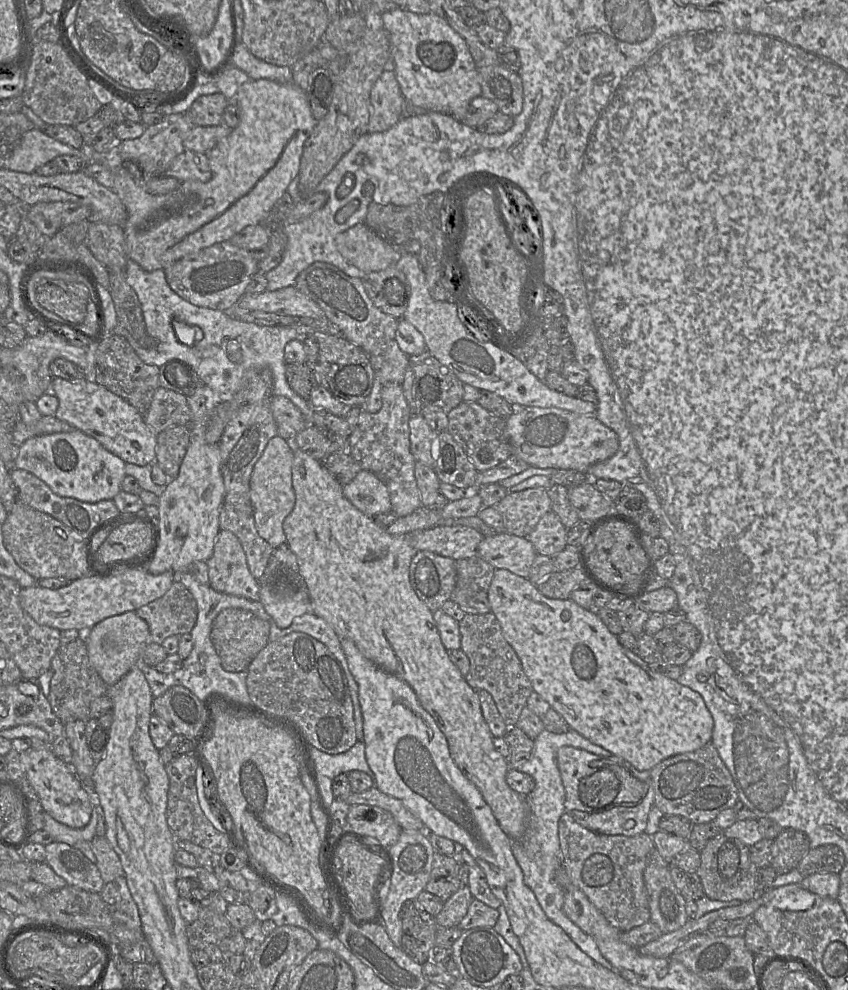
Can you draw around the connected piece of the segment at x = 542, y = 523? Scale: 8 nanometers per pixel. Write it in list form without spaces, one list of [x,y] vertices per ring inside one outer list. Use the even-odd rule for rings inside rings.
[[[550,510],[525,537],[533,544],[538,555],[554,557],[567,546],[568,530],[558,515]]]

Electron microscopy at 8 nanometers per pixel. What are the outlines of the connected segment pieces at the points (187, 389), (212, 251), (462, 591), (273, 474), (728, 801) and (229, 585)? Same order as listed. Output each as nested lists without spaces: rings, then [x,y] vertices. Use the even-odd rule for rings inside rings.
[[[172,360],[159,367],[159,386],[191,396],[197,388],[205,385],[191,366]]]
[[[221,242],[189,254],[164,269],[170,288],[182,299],[199,307],[225,311],[233,308],[245,295],[245,289],[258,271],[258,262],[251,252]]]
[[[477,555],[456,560],[456,585],[450,600],[457,603],[466,614],[485,614],[490,612],[488,590],[495,570],[491,564]]]
[[[276,435],[266,444],[250,477],[250,500],[256,529],[260,537],[274,549],[287,541],[283,522],[295,505],[295,492],[292,485],[293,458],[293,443]]]
[[[712,742],[696,751],[664,759],[650,770],[650,778],[654,790],[654,806],[665,816],[681,816],[694,825],[713,821],[720,812],[733,808],[739,799],[733,777]]]
[[[220,530],[213,554],[206,561],[209,585],[217,592],[251,601],[259,601],[260,582],[250,573],[239,539],[228,530]]]

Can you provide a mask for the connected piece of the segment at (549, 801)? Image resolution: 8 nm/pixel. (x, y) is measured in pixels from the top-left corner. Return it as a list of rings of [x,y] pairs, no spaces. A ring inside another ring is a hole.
[[[544,729],[534,739],[534,747],[530,759],[518,767],[510,767],[530,775],[535,782],[534,789],[524,796],[529,811],[528,831],[521,839],[512,841],[512,853],[523,872],[524,883],[533,891],[548,919],[561,927],[572,941],[595,962],[605,968],[614,969],[601,954],[595,940],[583,932],[565,915],[563,912],[563,890],[556,882],[556,875],[563,865],[558,824],[560,817],[565,813],[565,789],[557,766],[556,755],[558,749],[563,746],[580,748],[602,757],[612,755],[608,750],[592,743],[573,729],[562,734],[555,734]]]

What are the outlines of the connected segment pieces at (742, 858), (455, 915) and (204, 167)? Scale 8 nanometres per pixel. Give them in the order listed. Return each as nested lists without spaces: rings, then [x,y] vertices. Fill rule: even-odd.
[[[723,833],[711,839],[701,850],[701,863],[697,870],[705,896],[711,900],[747,902],[756,898],[758,892],[758,869],[750,859],[750,847],[737,838]]]
[[[460,863],[460,887],[445,901],[441,912],[436,916],[439,928],[457,927],[466,915],[473,896],[469,887],[469,867]]]
[[[184,150],[171,163],[164,174],[176,178],[179,182],[198,180],[208,182],[212,178],[206,153]]]

